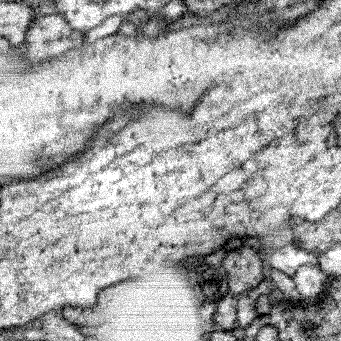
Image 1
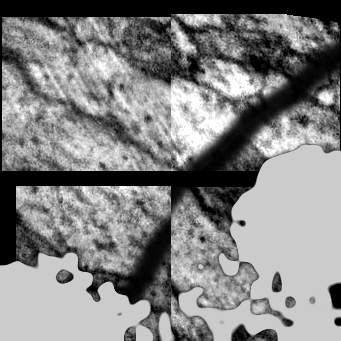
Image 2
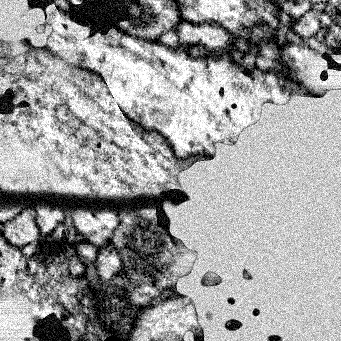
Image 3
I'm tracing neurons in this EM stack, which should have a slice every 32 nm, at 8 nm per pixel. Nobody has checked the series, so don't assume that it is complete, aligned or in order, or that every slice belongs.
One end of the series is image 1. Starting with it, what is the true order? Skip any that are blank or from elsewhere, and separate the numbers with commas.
1, 3, 2

